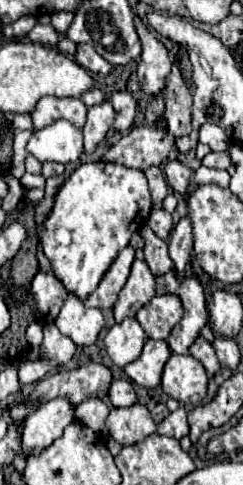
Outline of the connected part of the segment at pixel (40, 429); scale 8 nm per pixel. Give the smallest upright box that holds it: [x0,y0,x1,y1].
[20,398,74,458]

